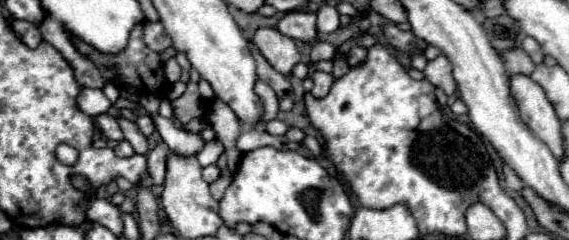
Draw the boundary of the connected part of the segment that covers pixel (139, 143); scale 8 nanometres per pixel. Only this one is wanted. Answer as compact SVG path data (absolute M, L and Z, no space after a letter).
M119 117L119 125L121 125L123 133L125 133L125 139L133 145L135 153L147 153L147 151L149 151L149 147L147 147L147 137L139 131L139 127L137 127L133 121Z

